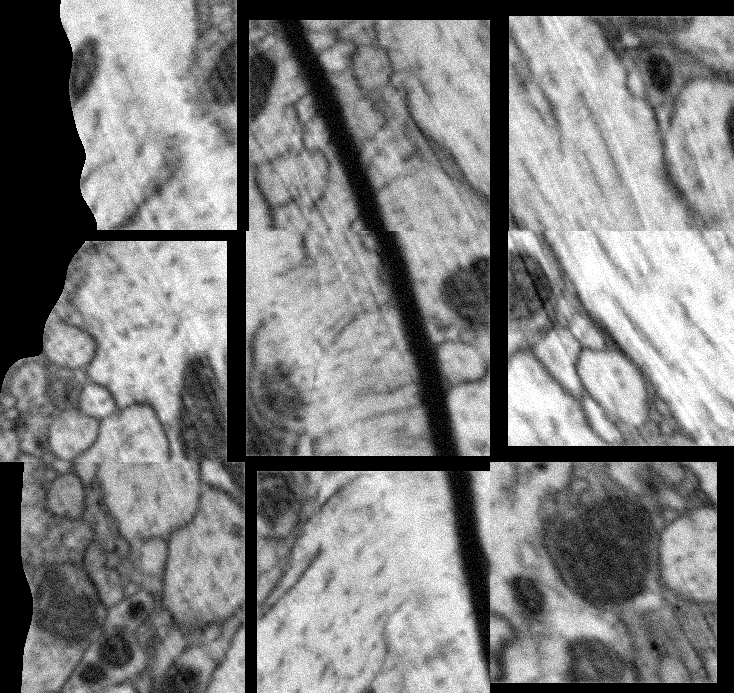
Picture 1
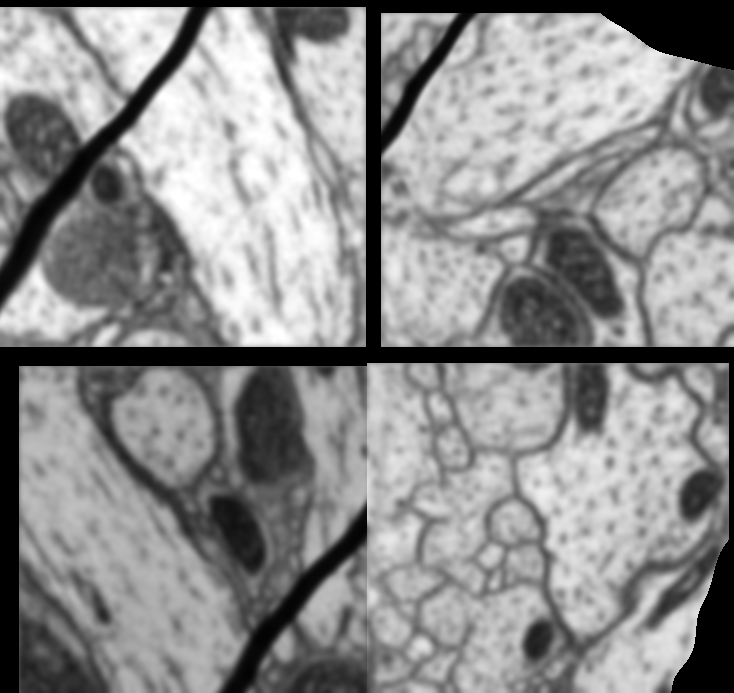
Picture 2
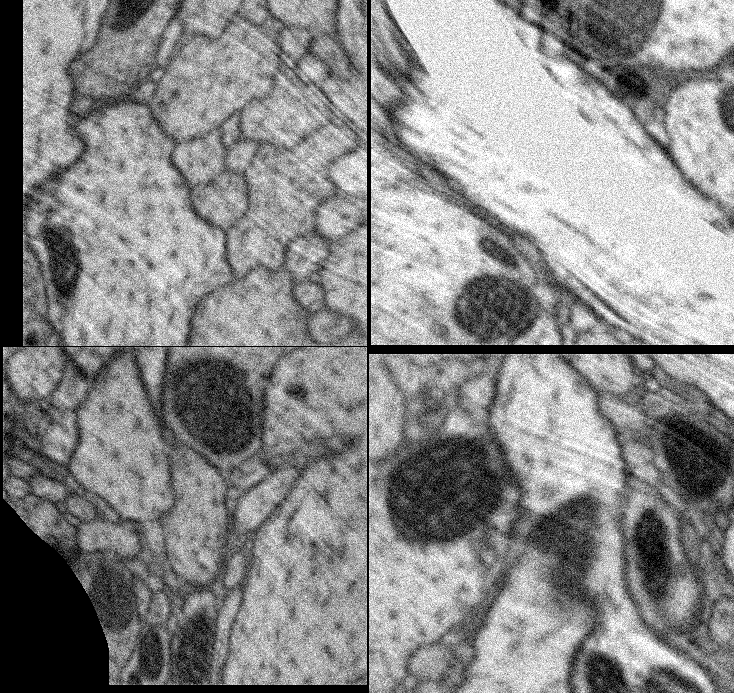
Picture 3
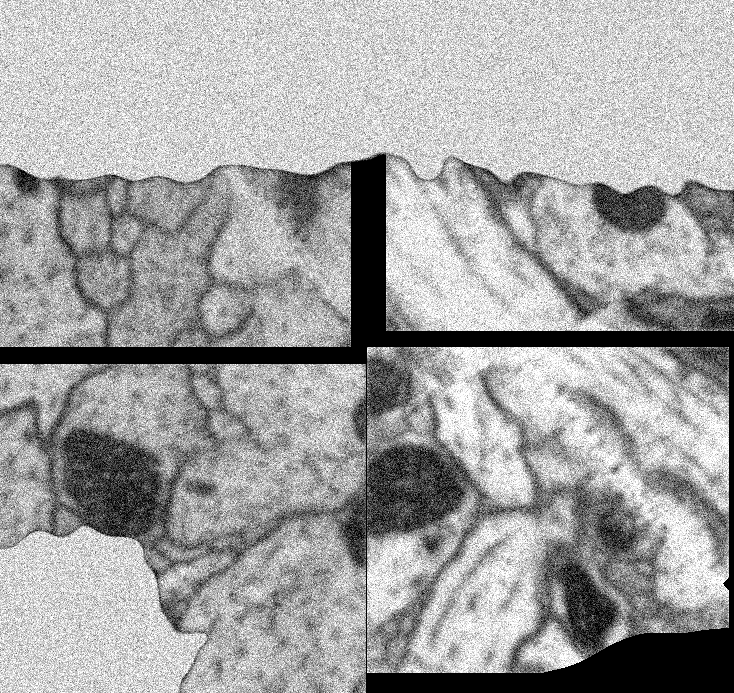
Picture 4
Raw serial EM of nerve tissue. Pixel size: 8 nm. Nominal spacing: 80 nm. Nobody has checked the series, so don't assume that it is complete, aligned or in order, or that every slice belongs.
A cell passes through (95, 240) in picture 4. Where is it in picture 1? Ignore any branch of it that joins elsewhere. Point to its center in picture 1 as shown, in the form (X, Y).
(284, 179)

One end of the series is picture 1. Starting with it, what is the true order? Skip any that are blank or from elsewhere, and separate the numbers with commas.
1, 2, 3, 4

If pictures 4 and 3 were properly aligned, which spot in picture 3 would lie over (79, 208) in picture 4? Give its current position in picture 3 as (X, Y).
(196, 136)

